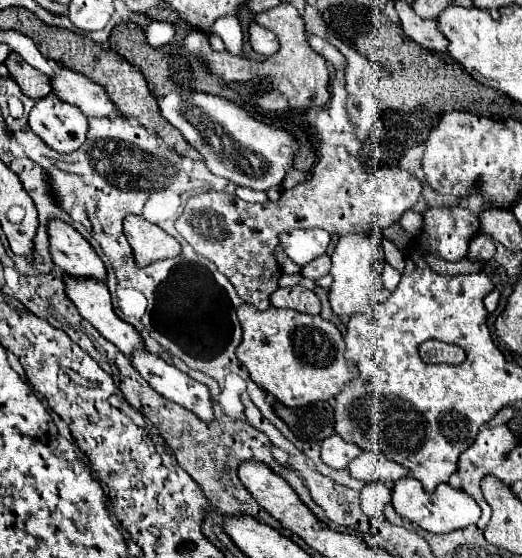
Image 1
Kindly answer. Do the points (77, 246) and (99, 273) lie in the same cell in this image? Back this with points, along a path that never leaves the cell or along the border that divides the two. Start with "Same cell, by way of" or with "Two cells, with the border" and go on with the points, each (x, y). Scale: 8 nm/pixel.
Same cell, by way of (90, 260)

